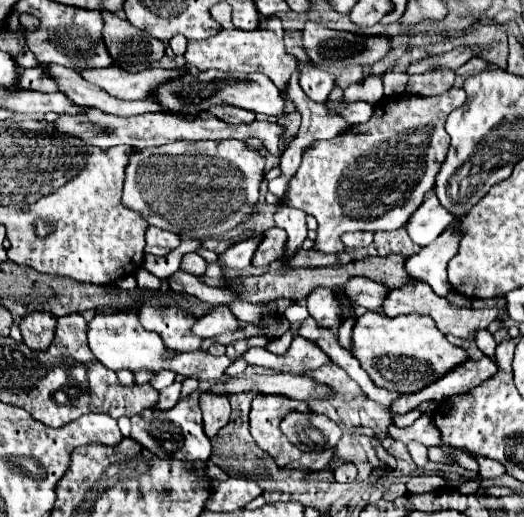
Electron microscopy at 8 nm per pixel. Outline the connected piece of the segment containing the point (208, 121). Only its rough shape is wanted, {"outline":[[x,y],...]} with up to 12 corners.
{"outline":[[96,107],[52,125],[84,145],[158,147],[174,141],[256,137],[280,153],[282,127],[226,125],[210,115],[114,117]]}

